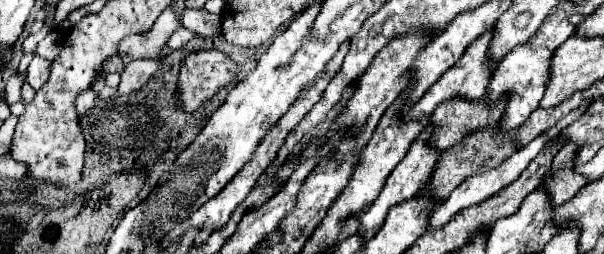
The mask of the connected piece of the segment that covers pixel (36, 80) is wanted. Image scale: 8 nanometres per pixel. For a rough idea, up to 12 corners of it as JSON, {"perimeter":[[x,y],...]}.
{"perimeter":[[35,54],[27,82],[39,90],[49,78],[51,62]]}

